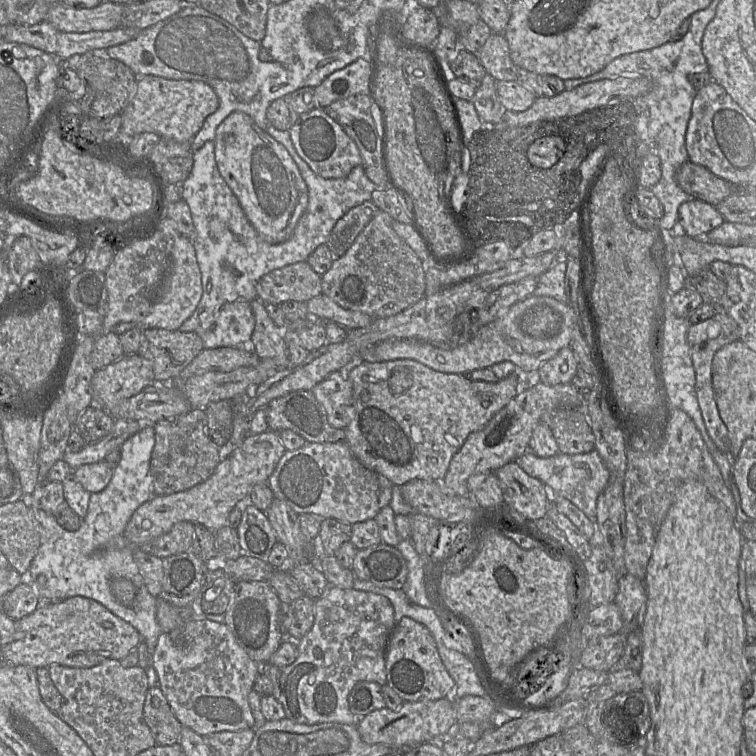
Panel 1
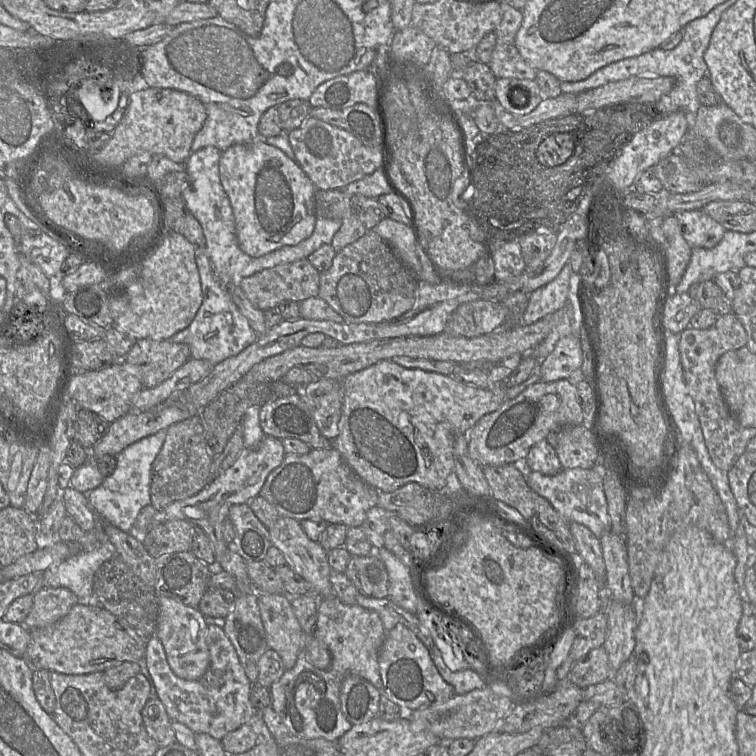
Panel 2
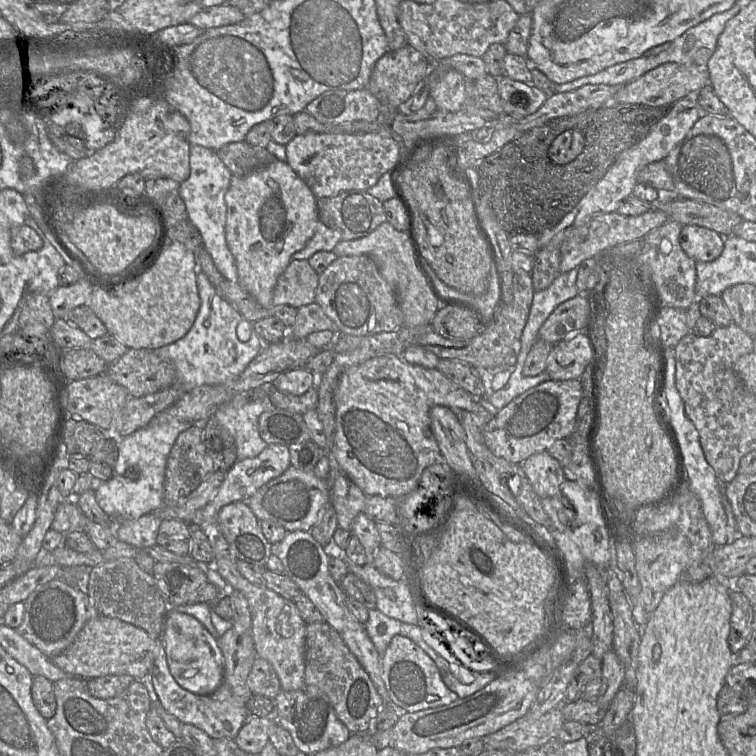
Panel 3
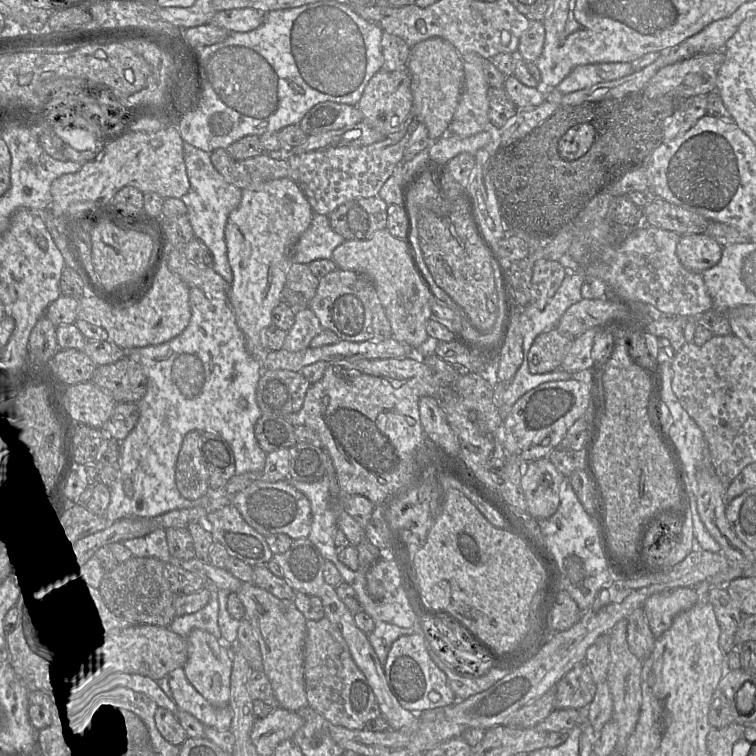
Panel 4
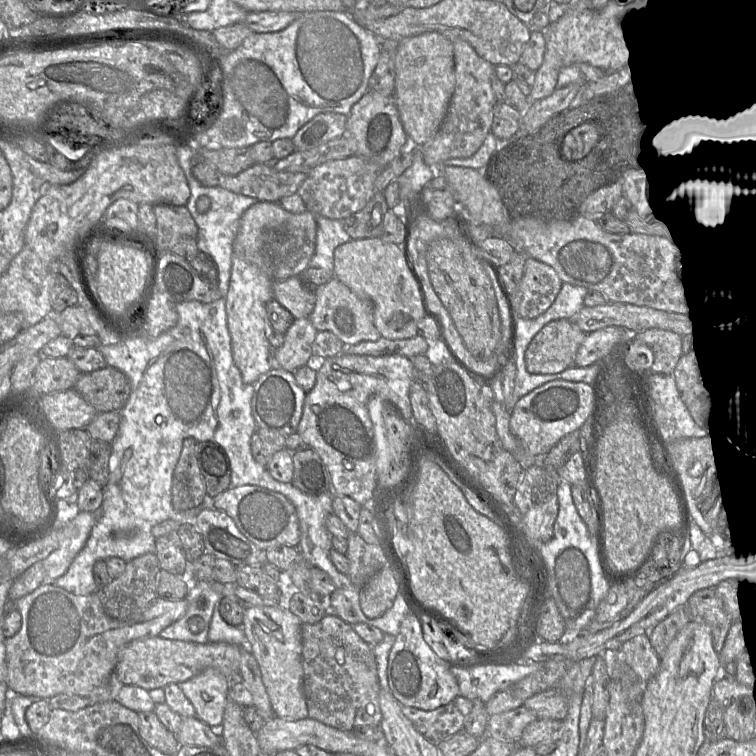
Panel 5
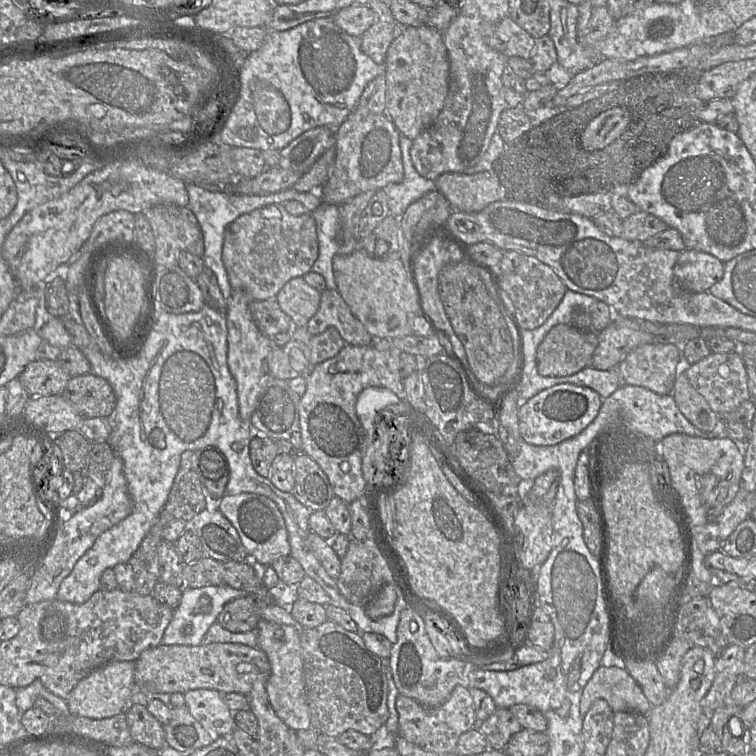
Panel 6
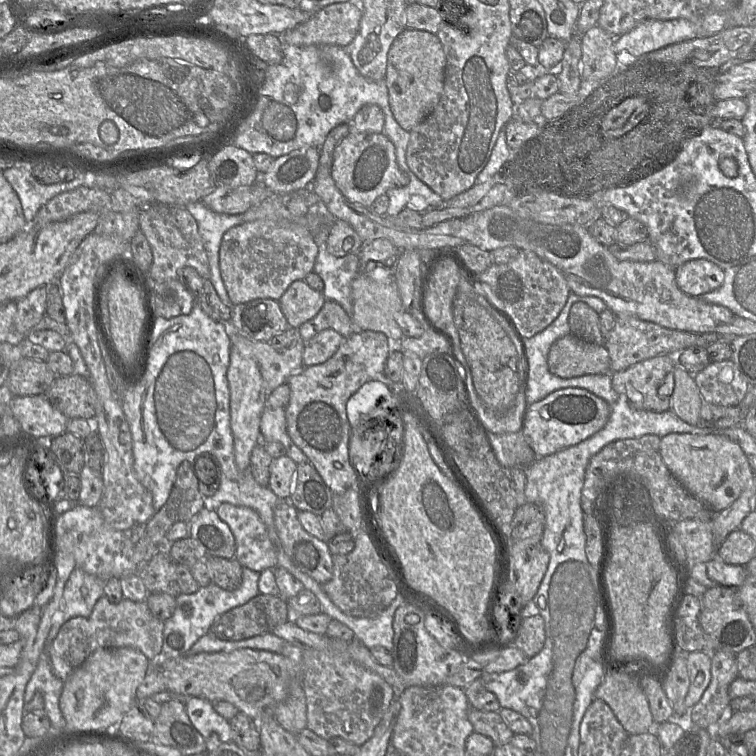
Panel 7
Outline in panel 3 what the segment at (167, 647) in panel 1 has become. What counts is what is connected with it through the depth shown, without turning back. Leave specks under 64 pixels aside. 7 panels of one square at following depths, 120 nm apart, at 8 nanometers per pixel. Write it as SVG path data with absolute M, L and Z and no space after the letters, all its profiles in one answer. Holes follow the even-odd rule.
M161 638L157 643L157 656L151 670L155 689L165 710L184 724L191 724L212 739L229 738L234 740L240 729L249 719L247 703L236 697L229 685L223 682L209 695L198 695L184 689L172 676L166 657L165 646Z

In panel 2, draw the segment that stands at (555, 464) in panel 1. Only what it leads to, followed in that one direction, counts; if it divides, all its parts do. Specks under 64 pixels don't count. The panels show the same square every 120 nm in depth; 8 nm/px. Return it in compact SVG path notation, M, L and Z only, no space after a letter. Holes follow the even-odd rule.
M517 460L514 464L525 473L529 487L546 498L566 521L586 526L597 538L610 531L610 517L607 511L602 473L597 465L587 469L562 468L555 475L545 475L537 471L526 471L526 460Z

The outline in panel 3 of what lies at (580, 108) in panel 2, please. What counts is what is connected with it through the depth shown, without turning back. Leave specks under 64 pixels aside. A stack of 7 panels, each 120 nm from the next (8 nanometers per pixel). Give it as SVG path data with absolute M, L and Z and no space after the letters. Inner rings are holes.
M666 63L620 86L620 89L611 98L611 103L666 106L687 96L696 97L697 92L707 84L709 84L708 66L704 70L704 68L698 68L695 65Z

